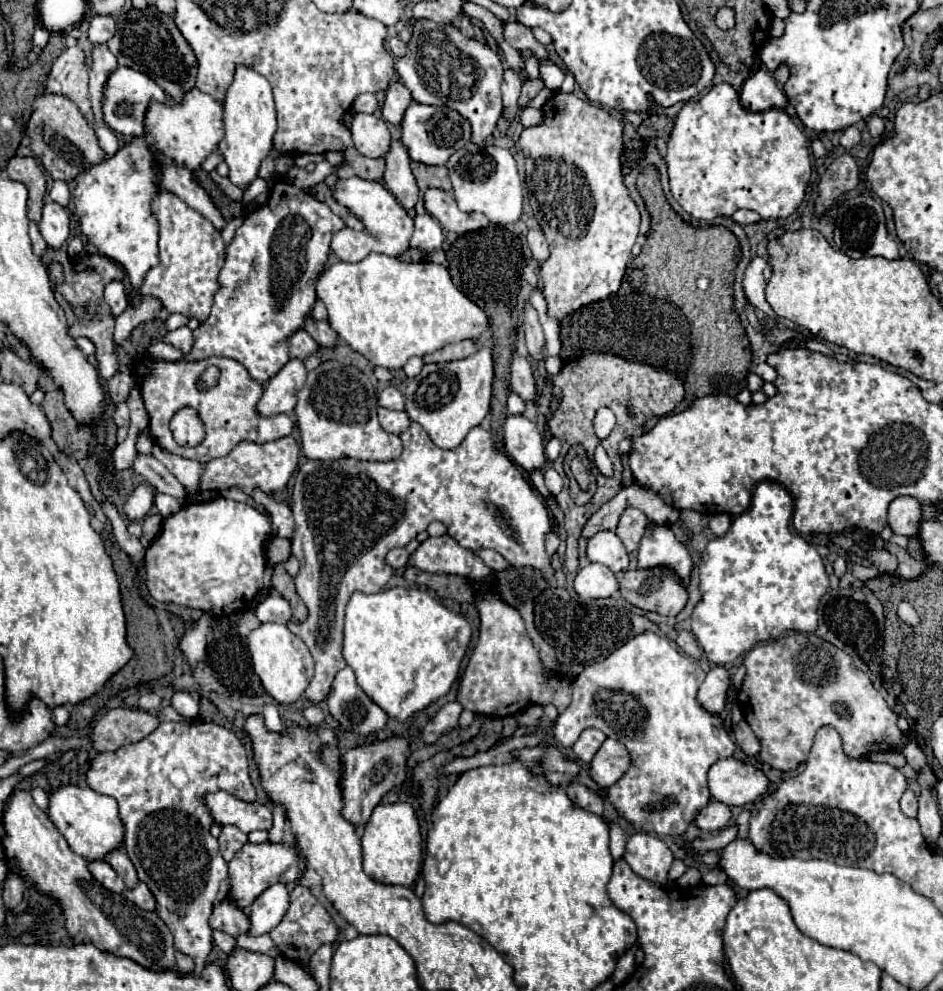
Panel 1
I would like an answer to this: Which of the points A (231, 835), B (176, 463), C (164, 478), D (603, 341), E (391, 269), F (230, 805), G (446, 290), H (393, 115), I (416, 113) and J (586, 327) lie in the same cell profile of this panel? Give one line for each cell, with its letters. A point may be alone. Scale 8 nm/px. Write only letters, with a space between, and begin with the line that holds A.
A
B
C
D J
E G
F
H
I

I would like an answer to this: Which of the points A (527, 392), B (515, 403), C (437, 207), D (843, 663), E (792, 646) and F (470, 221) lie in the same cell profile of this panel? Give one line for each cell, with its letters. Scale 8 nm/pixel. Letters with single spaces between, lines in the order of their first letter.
A
B
C F
D E

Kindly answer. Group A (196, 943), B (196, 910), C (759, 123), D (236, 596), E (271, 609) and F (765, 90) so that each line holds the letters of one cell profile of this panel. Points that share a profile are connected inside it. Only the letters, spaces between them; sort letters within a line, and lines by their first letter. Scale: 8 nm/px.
A B
C
D
E
F

